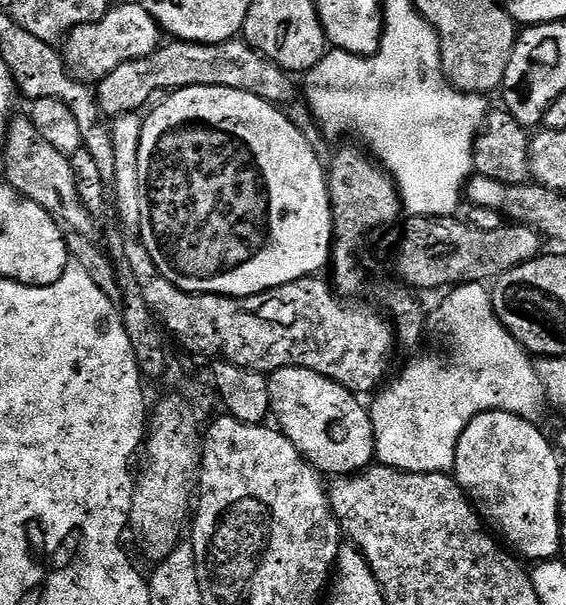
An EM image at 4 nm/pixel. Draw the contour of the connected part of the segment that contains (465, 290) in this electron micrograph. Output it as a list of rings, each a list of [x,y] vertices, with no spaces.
[[[463,282],[460,286],[452,287],[445,296],[437,314],[441,317],[441,326],[445,329],[446,336],[449,337],[449,354],[442,358],[433,354],[411,363],[402,372],[401,378],[395,379],[393,383],[390,381],[372,399],[373,406],[371,402],[368,407],[377,445],[375,458],[382,466],[408,470],[411,474],[444,474],[452,471],[459,436],[463,436],[467,424],[471,424],[475,416],[492,410],[506,410],[507,413],[517,414],[521,418],[537,420],[545,406],[547,407],[547,395],[537,375],[534,359],[499,320],[493,307],[490,287],[484,282]]]

